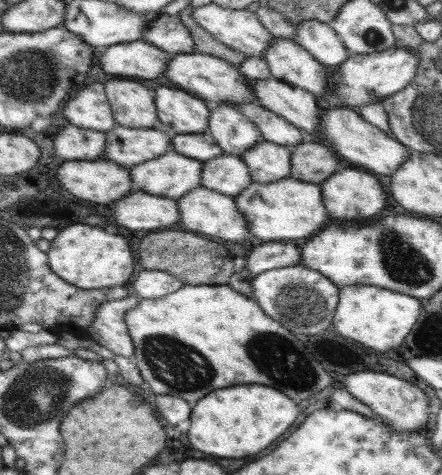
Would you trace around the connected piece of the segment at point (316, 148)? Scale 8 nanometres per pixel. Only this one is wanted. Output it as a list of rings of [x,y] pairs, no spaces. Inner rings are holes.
[[[318,142],[300,143],[291,147],[291,165],[288,178],[306,183],[322,184],[337,173],[337,154],[330,147]]]

